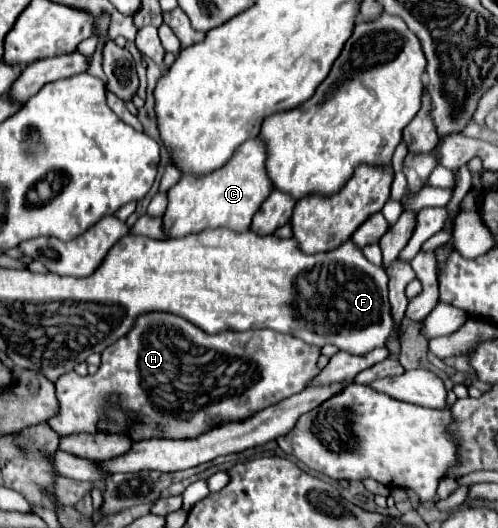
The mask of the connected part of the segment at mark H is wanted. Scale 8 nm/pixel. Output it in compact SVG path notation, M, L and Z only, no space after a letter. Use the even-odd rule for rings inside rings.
M160 311L142 313L122 339L114 341L102 351L102 363L96 375L80 377L78 373L70 371L56 379L54 385L60 401L60 415L48 419L48 425L60 437L72 433L96 433L96 419L100 417L104 397L118 393L120 407L126 407L126 411L136 411L142 417L142 423L134 427L134 441L154 437L152 429L156 429L156 425L168 427L168 437L196 437L206 433L212 423L220 423L220 419L240 419L240 415L248 415L248 411L260 411L300 393L320 373L318 357L320 347L272 329L222 331L208 335L184 317Z

